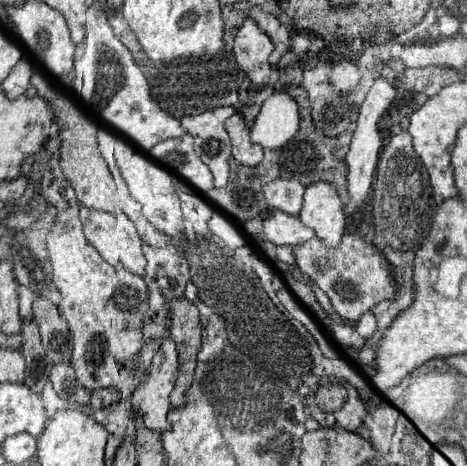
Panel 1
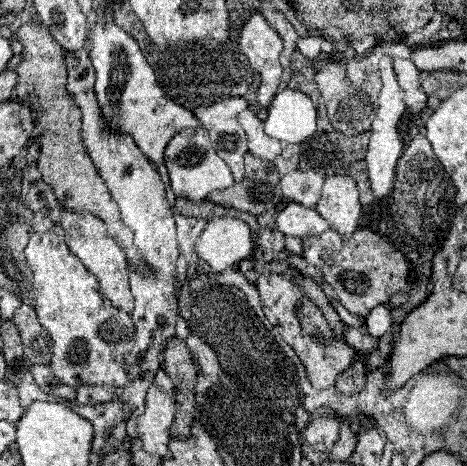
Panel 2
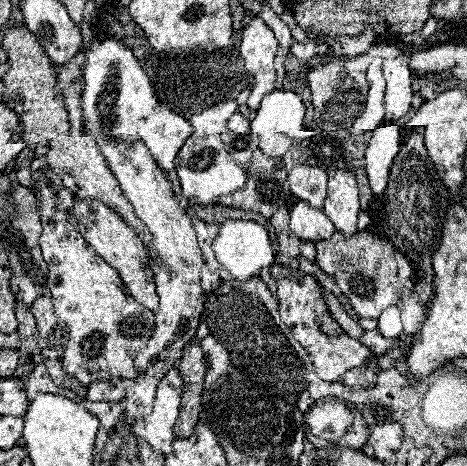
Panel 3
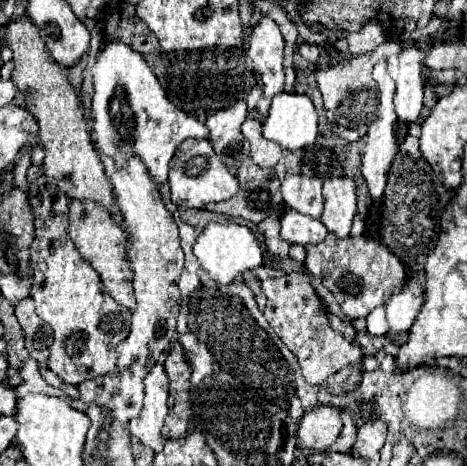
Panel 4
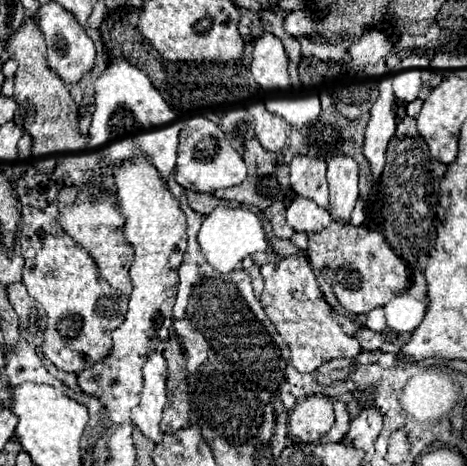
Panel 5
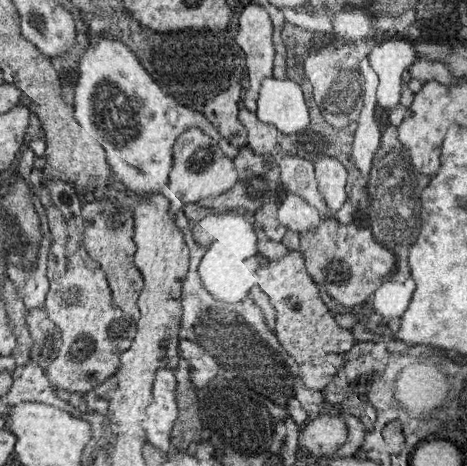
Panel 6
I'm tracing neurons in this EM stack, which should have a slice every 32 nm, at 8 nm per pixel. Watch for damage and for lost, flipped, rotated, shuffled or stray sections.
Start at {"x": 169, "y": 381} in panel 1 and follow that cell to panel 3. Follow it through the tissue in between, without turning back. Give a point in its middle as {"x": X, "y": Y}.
{"x": 157, "y": 429}

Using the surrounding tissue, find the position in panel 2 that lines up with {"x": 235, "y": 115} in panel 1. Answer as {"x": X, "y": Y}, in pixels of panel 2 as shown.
{"x": 248, "y": 108}

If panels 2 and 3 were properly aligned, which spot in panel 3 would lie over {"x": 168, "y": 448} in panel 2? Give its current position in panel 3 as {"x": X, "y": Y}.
{"x": 171, "y": 445}

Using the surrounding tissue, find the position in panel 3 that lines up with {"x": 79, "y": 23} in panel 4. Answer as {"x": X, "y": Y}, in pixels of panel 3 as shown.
{"x": 74, "y": 26}

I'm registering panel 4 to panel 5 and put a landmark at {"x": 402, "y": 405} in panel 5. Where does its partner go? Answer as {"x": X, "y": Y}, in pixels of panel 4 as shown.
{"x": 406, "y": 412}

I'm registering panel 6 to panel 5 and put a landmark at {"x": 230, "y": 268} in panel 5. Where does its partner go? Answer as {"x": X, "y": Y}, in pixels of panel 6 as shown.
{"x": 237, "y": 297}

